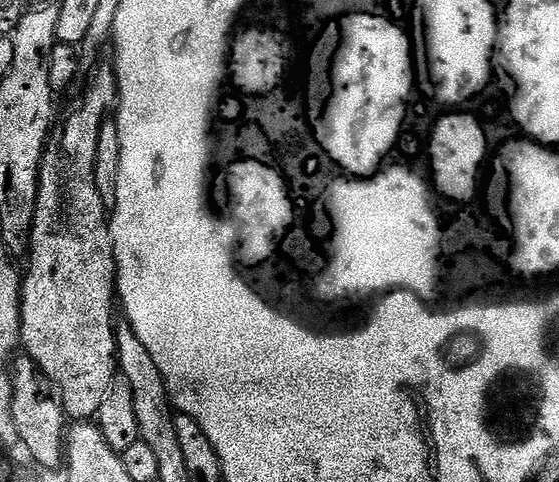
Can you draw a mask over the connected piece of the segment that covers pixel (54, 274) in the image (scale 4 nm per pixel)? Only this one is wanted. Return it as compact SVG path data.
M112 68L101 69L94 75L85 98L70 111L69 118L62 123L61 130L59 125L50 136L39 171L37 206L27 254L29 270L24 270L21 286L20 344L27 356L56 385L57 392L61 394L61 406L77 423L96 418L99 407L103 407L103 399L107 399L107 391L119 373L117 330L115 320L113 321L117 256L113 254L111 221L99 195L99 187L95 185L95 153L99 151L99 133L111 111L116 110L118 105L117 74Z

